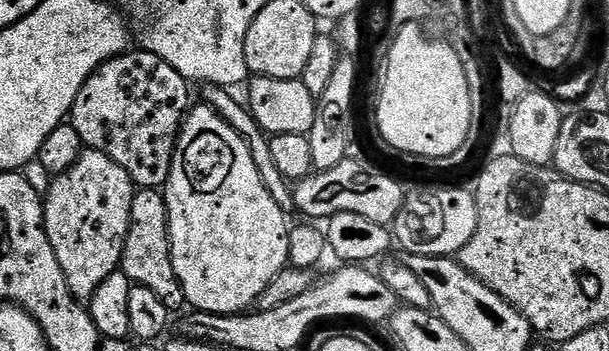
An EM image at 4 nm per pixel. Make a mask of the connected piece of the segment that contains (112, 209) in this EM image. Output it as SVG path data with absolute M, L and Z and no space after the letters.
M88 149L82 150L72 169L52 180L43 199L45 232L77 299L87 301L111 273L119 270L134 194L135 184L123 165L115 165L111 157Z

